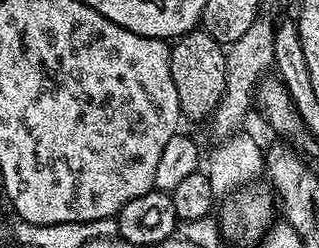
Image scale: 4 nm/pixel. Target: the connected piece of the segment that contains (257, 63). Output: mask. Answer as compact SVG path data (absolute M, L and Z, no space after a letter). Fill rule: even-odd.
M258 16L254 24L239 40L234 40L226 50L226 88L222 92L222 100L212 114L210 125L217 134L217 139L223 140L239 131L244 117L254 106L256 88L261 79L269 73L274 60L274 32L276 31L273 19ZM268 70L268 71L267 71Z

